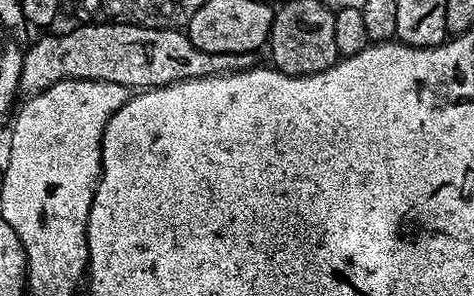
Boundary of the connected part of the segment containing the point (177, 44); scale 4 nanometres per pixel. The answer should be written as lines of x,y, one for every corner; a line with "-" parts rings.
81,22
62,36
45,36
25,48
25,61
21,67
20,91
25,94
41,92
58,84
60,80
106,80
121,84
127,90
148,90
178,84
181,80
194,80
207,76
225,76
228,72
242,72
254,67
252,52
228,52
211,54
199,50
181,28
148,28
142,24
124,22

